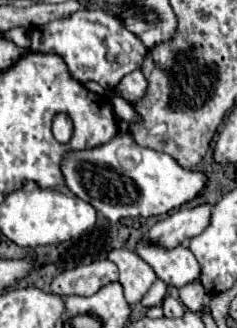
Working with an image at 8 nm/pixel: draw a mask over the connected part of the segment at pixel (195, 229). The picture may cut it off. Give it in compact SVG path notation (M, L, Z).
M201 204L195 208L179 208L167 218L159 220L151 230L147 238L153 238L155 242L161 242L163 246L177 246L185 238L199 236L211 220L211 204Z

